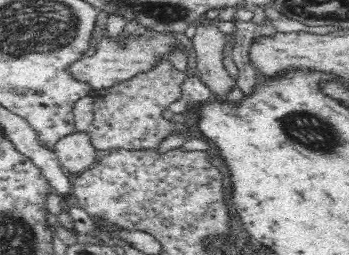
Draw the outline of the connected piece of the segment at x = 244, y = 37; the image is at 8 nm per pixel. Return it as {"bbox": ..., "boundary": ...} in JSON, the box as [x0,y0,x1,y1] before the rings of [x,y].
{"bbox":[232,18,278,84],"boundary":[[[232,18],[232,22],[236,24],[236,44],[232,50],[232,60],[238,66],[238,84],[256,84],[256,66],[252,66],[252,58],[250,58],[250,48],[252,48],[252,40],[258,38],[274,38],[278,34],[278,30],[272,24],[258,24],[258,22],[240,22],[236,18]]]}

